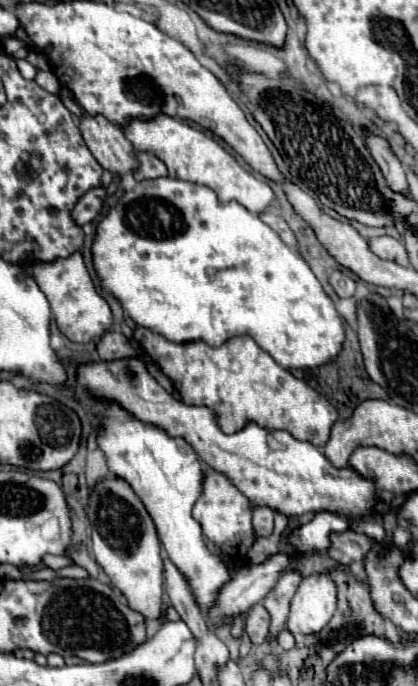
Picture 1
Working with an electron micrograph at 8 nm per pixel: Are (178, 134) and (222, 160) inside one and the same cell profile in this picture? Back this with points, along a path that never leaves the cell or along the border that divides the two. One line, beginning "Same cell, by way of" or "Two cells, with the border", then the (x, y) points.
Same cell, by way of (196, 140)

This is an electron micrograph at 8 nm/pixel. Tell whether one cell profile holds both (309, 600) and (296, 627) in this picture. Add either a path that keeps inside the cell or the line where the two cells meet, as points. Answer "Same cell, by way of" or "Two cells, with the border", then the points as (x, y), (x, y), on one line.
Same cell, by way of (294, 626)

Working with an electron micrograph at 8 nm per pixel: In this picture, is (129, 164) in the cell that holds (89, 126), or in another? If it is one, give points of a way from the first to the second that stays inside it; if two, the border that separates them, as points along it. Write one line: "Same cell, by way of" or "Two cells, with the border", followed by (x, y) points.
Same cell, by way of (116, 147)

